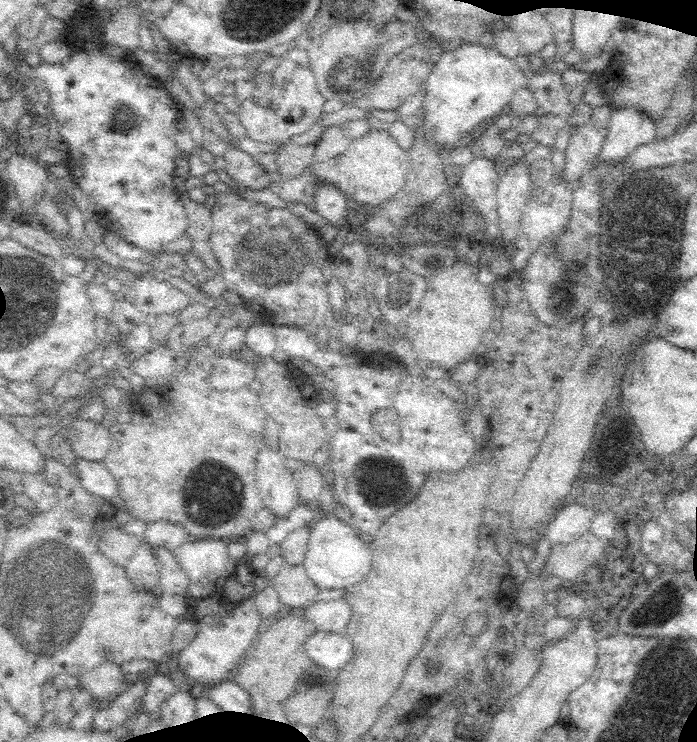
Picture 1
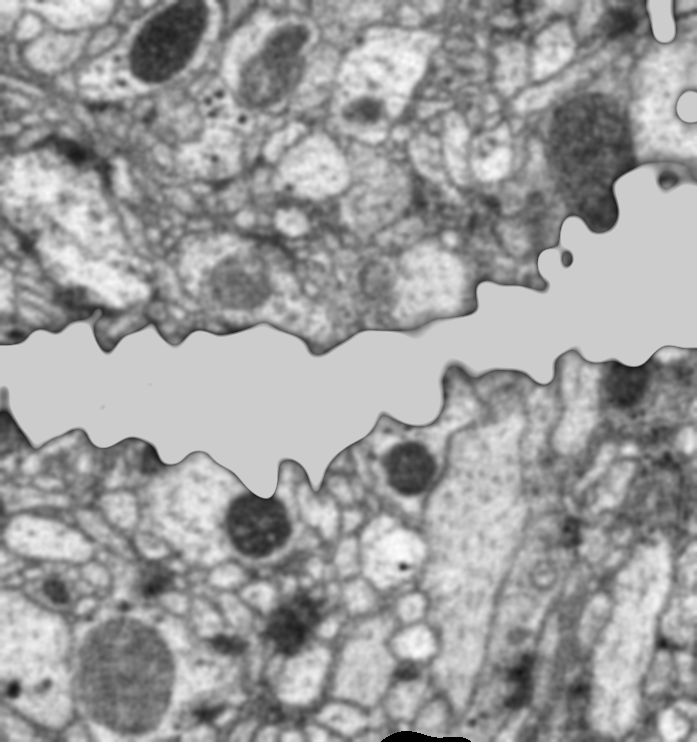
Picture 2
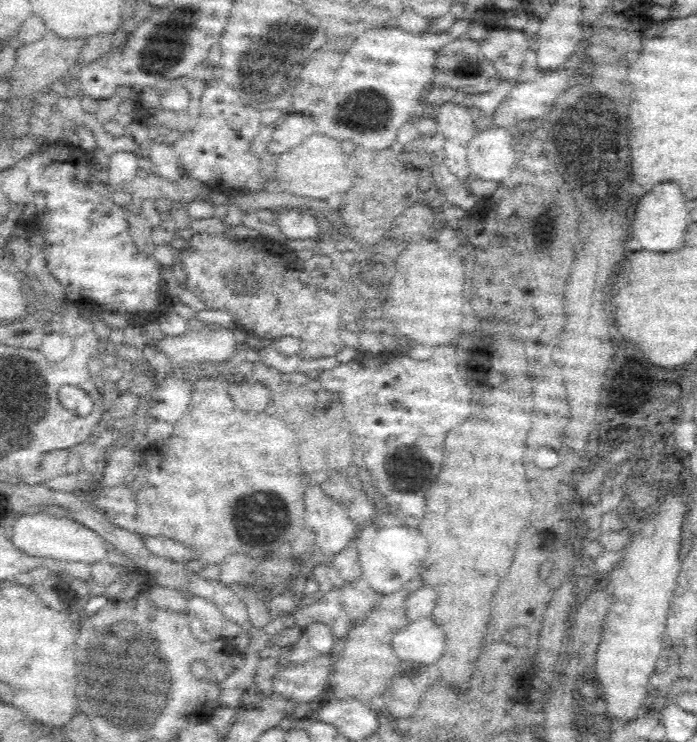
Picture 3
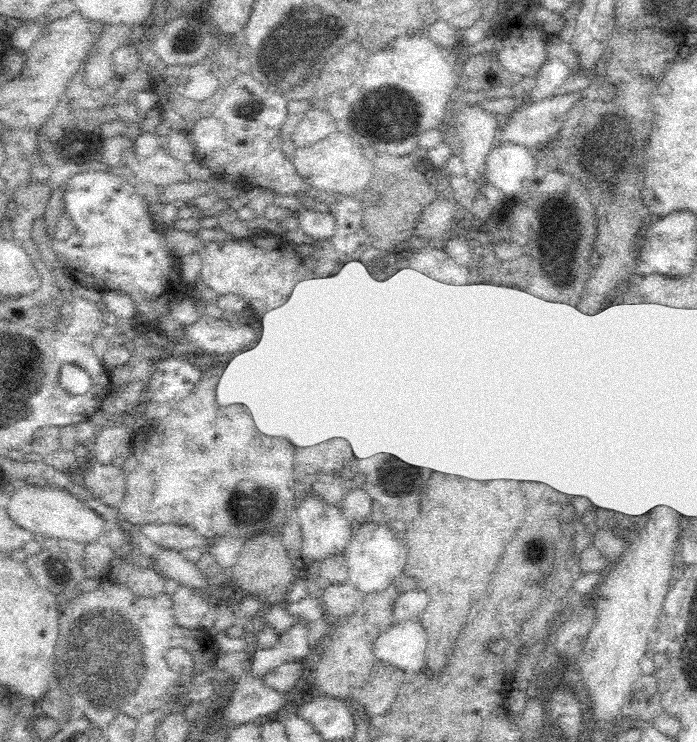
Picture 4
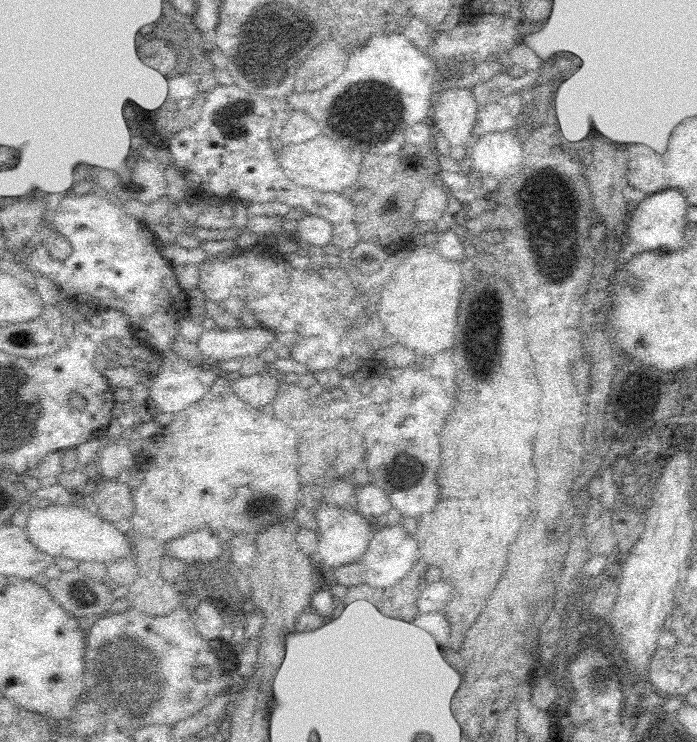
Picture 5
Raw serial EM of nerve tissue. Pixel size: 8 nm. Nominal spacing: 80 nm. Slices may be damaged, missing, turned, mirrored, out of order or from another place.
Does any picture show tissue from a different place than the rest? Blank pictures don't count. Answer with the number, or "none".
none

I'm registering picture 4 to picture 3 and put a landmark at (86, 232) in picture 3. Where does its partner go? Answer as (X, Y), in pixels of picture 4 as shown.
(98, 212)

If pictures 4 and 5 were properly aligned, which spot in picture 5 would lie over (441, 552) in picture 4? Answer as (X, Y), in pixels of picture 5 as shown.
(455, 544)

